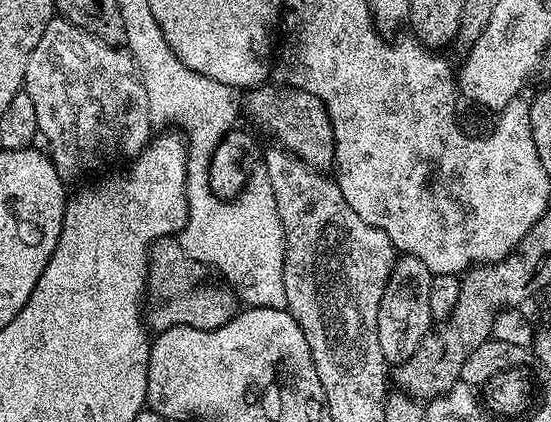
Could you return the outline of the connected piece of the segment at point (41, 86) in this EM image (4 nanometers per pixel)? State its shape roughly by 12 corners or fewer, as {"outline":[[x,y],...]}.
{"outline":[[53,18],[23,91],[65,181],[153,139],[131,52]]}

